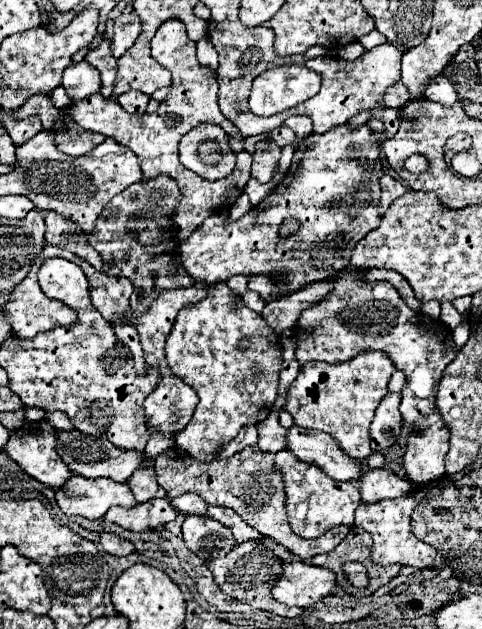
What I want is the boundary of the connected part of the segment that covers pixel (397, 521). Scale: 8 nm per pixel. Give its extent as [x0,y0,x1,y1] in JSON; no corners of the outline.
[356,492,446,570]

